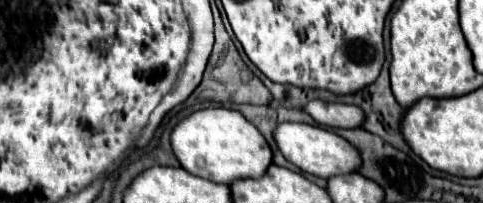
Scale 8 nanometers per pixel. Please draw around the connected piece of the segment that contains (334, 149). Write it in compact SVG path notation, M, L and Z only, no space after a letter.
M281 122L275 132L273 138L281 150L281 154L295 164L297 168L301 168L307 174L315 174L319 178L329 178L329 176L337 176L337 174L347 174L347 172L355 172L359 166L359 152L347 142L343 140L339 134L319 128L319 126L311 126L311 124L301 124L301 122Z

